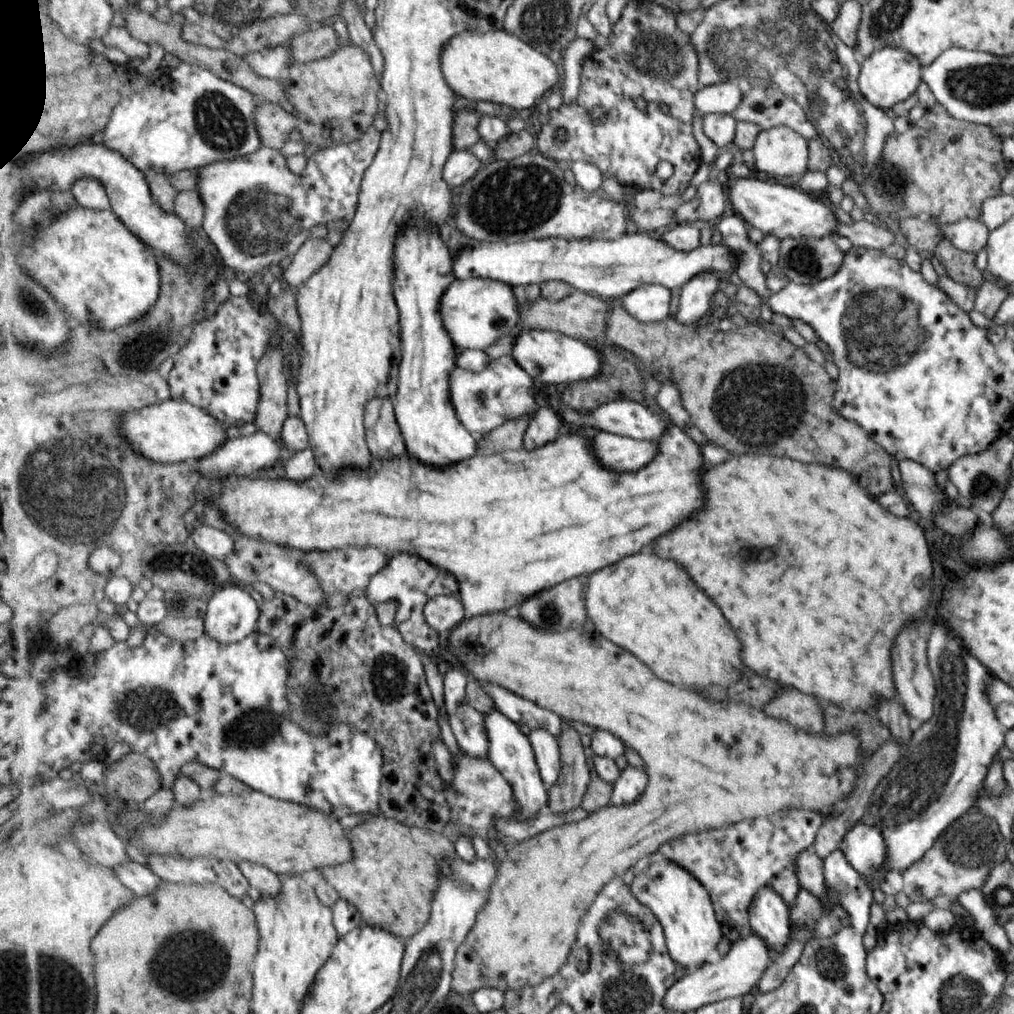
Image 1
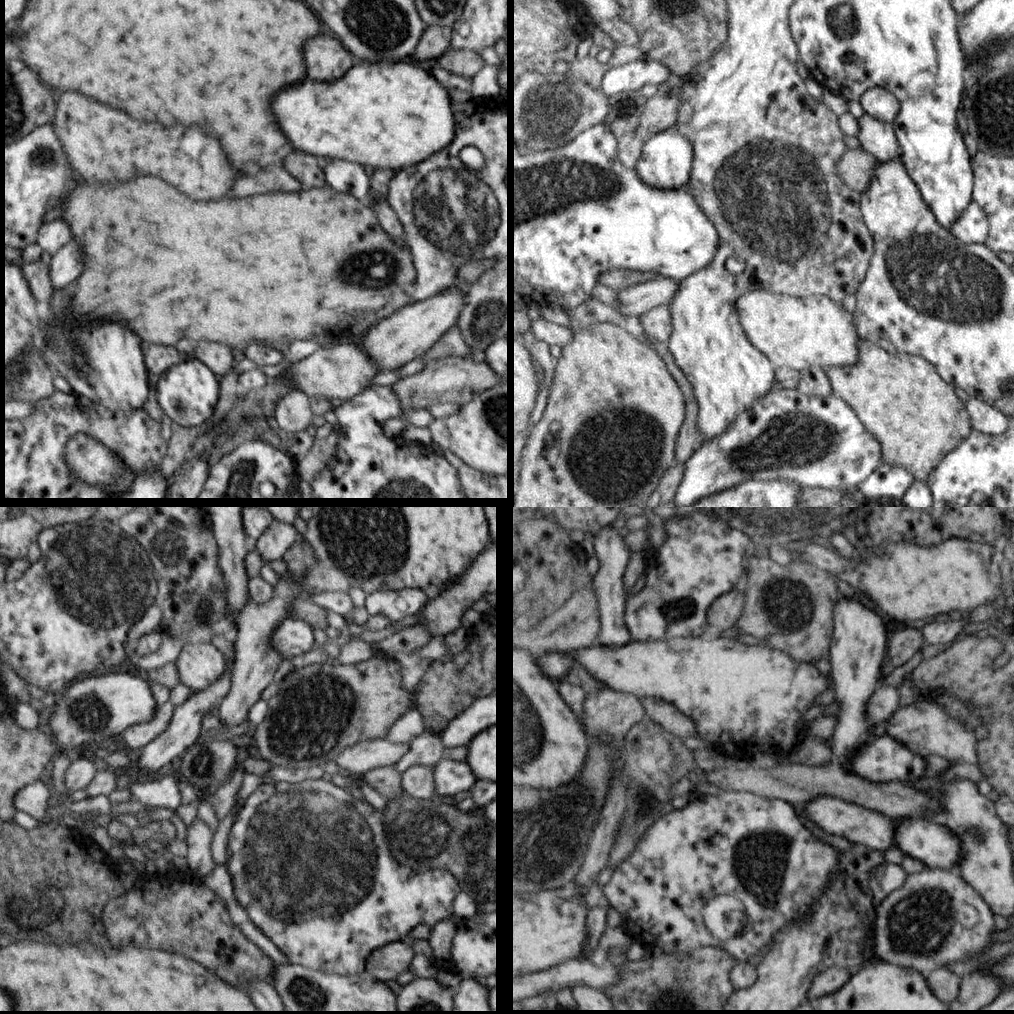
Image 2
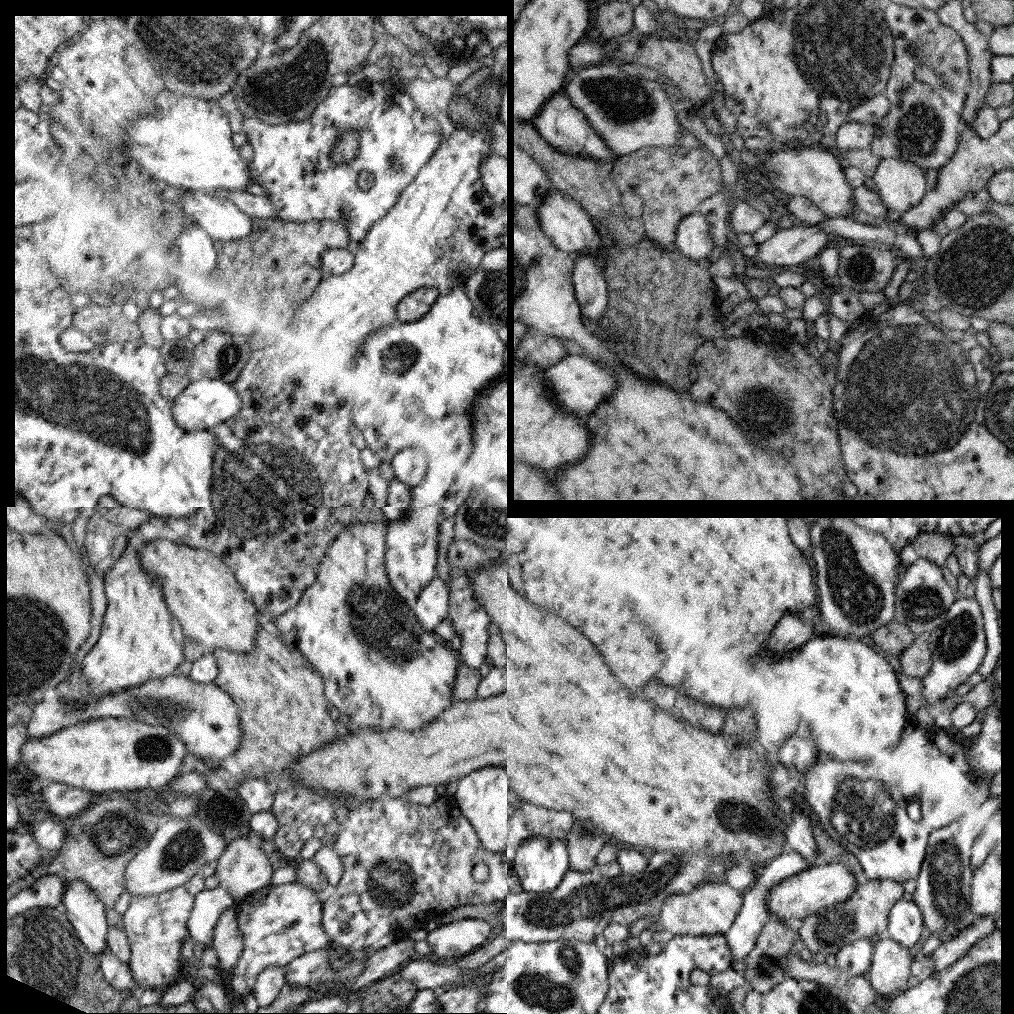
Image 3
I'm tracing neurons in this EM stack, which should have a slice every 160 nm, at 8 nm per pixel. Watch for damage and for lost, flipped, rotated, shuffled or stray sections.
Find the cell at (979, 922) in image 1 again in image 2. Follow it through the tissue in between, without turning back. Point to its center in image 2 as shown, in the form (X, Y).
(463, 215)

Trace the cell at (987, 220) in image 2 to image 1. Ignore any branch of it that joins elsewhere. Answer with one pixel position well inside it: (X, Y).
(549, 753)

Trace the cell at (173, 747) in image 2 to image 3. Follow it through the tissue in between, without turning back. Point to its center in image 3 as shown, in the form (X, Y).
(792, 244)

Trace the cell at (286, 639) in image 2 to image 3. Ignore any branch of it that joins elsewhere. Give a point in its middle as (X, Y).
(1006, 188)

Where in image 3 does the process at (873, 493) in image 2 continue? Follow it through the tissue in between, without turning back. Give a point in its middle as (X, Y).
(260, 796)

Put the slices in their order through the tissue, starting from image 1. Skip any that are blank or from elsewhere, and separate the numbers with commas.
1, 3, 2

